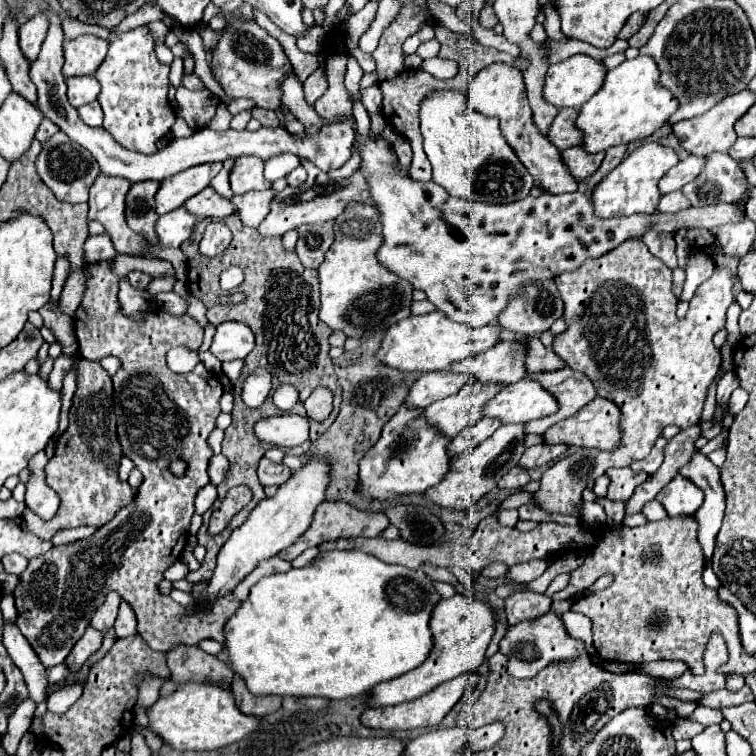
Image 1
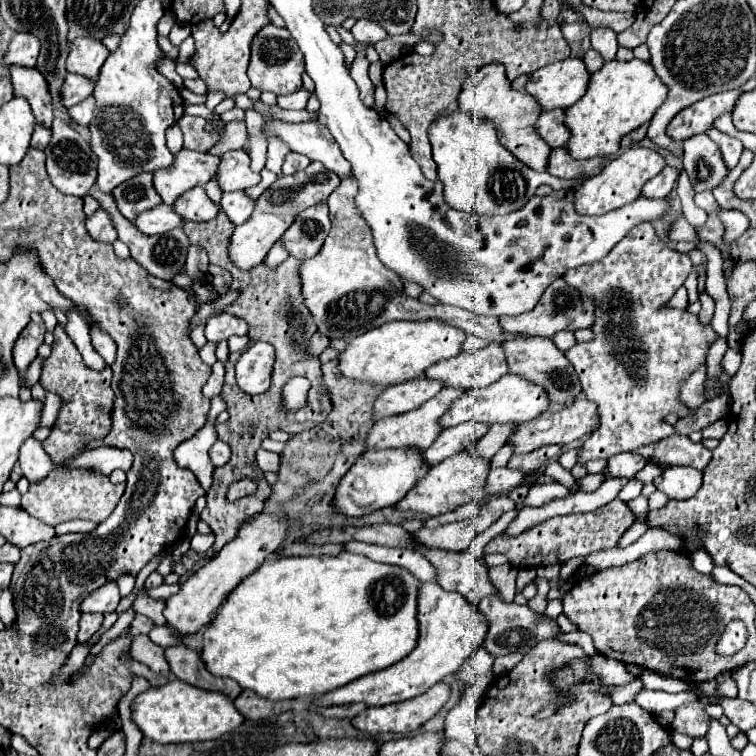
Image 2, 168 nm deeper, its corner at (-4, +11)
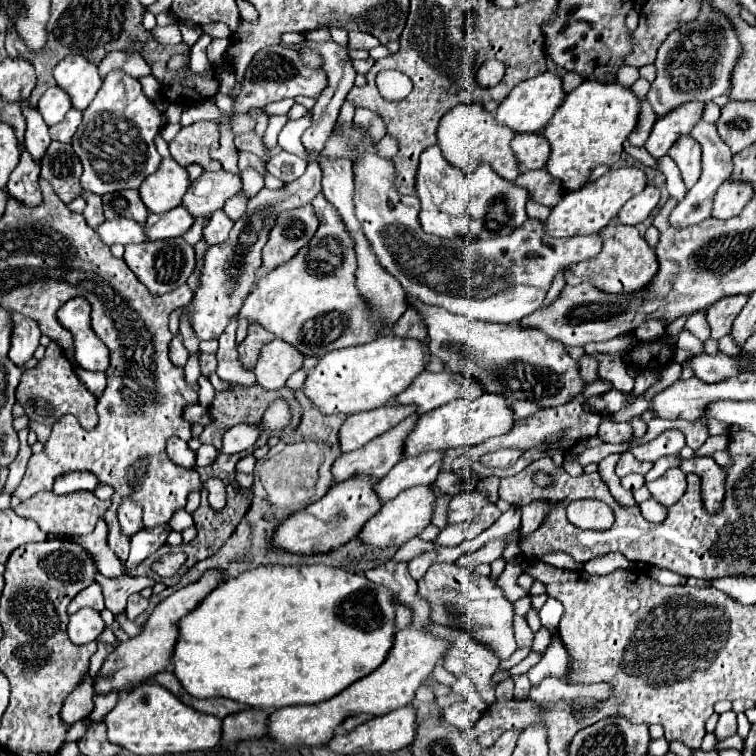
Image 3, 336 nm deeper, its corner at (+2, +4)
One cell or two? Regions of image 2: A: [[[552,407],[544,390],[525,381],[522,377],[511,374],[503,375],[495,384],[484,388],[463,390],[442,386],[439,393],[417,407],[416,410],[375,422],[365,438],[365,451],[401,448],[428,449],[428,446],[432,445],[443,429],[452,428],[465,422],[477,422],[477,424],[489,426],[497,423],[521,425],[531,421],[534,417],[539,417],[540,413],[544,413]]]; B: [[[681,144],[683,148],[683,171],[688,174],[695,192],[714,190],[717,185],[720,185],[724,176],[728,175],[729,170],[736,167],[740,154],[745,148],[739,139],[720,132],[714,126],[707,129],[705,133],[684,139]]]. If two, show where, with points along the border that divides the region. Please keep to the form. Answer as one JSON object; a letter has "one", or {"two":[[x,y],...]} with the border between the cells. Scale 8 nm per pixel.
{"A":{"two":[[463,390],[436,420],[436,424],[442,429]]},"B":{"two":[[705,133],[720,150],[721,159],[728,170]]}}

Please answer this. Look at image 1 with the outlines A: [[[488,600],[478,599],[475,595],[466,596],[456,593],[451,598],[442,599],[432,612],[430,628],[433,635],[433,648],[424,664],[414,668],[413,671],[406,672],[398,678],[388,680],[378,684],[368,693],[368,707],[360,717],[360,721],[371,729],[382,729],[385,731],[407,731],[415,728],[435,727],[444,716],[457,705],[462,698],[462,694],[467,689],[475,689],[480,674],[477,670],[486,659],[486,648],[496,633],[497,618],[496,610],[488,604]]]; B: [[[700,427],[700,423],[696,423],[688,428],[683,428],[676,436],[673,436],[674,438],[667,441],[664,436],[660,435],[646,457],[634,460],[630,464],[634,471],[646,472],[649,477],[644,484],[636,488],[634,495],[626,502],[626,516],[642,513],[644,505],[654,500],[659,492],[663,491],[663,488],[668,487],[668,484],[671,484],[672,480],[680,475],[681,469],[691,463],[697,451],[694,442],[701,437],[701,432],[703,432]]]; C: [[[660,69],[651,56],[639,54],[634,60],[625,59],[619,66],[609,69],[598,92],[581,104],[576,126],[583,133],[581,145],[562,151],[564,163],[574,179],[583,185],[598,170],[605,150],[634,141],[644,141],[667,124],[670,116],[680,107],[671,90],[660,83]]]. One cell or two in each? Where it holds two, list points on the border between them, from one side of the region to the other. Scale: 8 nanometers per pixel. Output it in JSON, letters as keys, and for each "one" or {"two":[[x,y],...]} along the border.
{"A":{"two":[[475,672],[461,673],[411,700],[392,705],[368,706]]},"B":{"two":[[667,441],[663,448],[660,465],[649,475]]},"C":{"two":[[582,145],[585,151],[593,153],[601,150],[603,152]]}}

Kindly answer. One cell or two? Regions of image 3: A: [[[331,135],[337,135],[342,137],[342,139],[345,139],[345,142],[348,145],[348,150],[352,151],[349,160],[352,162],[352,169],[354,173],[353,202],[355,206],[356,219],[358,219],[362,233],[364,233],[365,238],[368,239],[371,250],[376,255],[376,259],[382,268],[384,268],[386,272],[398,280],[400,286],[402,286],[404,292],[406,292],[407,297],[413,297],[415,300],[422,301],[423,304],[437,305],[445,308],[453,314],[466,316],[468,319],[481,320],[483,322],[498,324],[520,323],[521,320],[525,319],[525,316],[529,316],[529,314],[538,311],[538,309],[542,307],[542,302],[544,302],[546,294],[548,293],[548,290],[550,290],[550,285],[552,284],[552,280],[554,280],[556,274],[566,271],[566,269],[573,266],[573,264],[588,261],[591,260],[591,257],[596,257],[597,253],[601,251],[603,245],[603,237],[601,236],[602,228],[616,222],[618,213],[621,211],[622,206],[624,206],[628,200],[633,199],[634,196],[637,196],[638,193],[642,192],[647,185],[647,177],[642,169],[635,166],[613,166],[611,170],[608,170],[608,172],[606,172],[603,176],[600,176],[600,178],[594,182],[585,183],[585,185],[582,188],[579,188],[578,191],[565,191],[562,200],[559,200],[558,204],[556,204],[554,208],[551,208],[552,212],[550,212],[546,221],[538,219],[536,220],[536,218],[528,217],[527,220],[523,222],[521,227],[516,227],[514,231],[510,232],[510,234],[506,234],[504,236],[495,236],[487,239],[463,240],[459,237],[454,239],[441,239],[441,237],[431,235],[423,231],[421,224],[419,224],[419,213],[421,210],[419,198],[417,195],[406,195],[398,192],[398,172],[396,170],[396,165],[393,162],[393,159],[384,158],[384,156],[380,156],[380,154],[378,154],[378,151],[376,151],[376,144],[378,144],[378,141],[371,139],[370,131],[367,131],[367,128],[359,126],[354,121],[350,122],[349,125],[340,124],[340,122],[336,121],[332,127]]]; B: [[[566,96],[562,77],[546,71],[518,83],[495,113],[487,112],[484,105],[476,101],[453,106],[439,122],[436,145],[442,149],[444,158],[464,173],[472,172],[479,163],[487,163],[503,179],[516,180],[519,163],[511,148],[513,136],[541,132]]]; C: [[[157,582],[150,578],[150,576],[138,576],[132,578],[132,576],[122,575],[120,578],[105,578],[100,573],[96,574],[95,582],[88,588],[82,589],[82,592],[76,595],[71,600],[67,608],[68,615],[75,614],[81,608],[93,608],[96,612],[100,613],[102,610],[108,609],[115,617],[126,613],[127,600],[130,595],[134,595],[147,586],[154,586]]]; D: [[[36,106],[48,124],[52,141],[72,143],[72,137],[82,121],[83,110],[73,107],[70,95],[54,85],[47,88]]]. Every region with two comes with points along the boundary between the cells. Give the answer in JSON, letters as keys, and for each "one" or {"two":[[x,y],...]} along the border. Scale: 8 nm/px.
{"A":{"two":[[545,221],[545,230],[551,236],[559,238],[600,231]]},"B":{"two":[[495,113],[494,117],[500,123],[515,132]]},"C":{"two":[[95,582],[101,588],[106,608]]},"D":{"two":[[73,107],[62,119],[48,126]]}}

